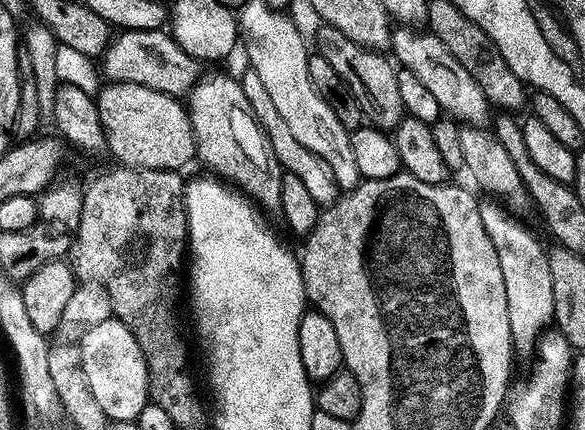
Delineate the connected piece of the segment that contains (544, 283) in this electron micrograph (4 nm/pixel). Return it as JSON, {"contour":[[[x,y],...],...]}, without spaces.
{"contour":[[[494,198],[484,199],[479,205],[479,213],[481,226],[485,226],[485,234],[489,234],[489,242],[493,242],[497,250],[497,262],[501,262],[501,278],[505,278],[511,343],[517,346],[518,351],[520,348],[523,352],[532,353],[545,329],[555,319],[553,277],[549,274],[547,252],[521,221],[511,217],[514,215],[500,201]]]}

